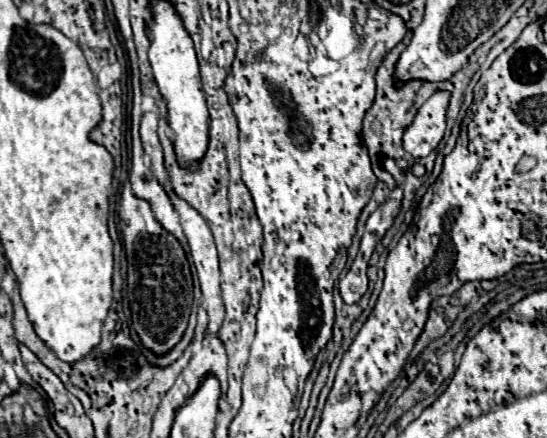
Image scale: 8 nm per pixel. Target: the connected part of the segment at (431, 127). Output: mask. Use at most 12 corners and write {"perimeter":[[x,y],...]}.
{"perimeter":[[436,91],[404,131],[404,149],[426,157],[446,131],[450,93]]}

